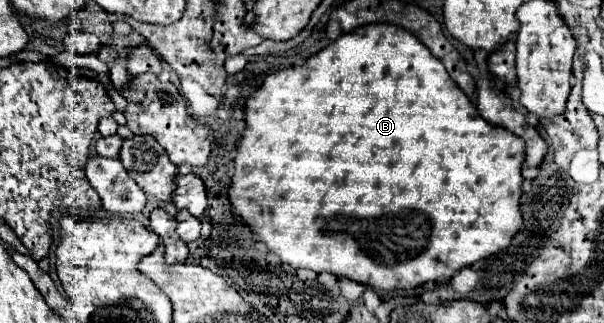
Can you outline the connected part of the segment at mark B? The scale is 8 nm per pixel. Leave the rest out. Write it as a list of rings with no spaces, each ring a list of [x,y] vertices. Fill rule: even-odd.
[[[376,23],[376,25],[370,25],[370,27],[358,27],[358,31],[352,31],[352,33],[346,33],[346,35],[340,35],[332,45],[328,45],[326,49],[322,49],[318,55],[310,57],[308,63],[304,67],[290,67],[290,69],[282,69],[282,71],[276,71],[276,73],[270,73],[262,87],[258,91],[254,91],[246,103],[244,103],[244,111],[246,111],[246,129],[240,137],[240,143],[238,143],[238,155],[234,159],[234,175],[232,175],[232,185],[228,189],[228,199],[232,203],[232,211],[242,217],[242,221],[258,235],[258,239],[262,243],[266,243],[266,247],[276,253],[280,257],[282,263],[294,267],[294,269],[312,269],[314,273],[322,273],[322,271],[328,271],[336,277],[346,277],[346,279],[352,279],[356,283],[362,283],[362,285],[368,285],[376,291],[394,291],[394,289],[412,289],[412,287],[418,287],[418,285],[424,285],[428,281],[434,281],[434,283],[440,283],[444,279],[450,279],[456,271],[460,271],[462,267],[468,267],[468,265],[474,265],[476,261],[480,259],[486,259],[494,253],[498,253],[500,249],[506,249],[514,237],[514,233],[518,231],[518,227],[522,227],[522,213],[520,213],[520,169],[522,169],[522,163],[524,163],[524,147],[522,147],[522,139],[510,135],[510,131],[502,131],[502,127],[490,127],[476,111],[476,107],[470,103],[470,99],[462,93],[462,89],[452,81],[452,77],[448,75],[446,67],[442,65],[440,59],[436,59],[430,49],[426,45],[422,45],[412,33],[408,33],[406,29],[402,27],[396,27],[396,25],[386,25],[386,23]]]

